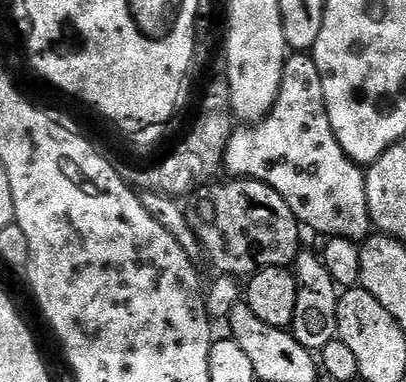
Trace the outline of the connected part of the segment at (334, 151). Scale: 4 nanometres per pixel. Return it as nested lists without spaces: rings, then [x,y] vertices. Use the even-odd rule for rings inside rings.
[[[288,56],[281,87],[273,107],[261,121],[244,124],[231,134],[225,147],[223,169],[232,178],[260,181],[277,191],[293,211],[300,226],[324,233],[324,238],[343,237],[356,243],[362,242],[372,232],[371,216],[367,210],[367,178],[364,170],[351,160],[350,155],[337,143],[333,123],[329,123],[329,111],[325,103],[325,91],[321,87],[321,71],[317,71],[314,56]]]

